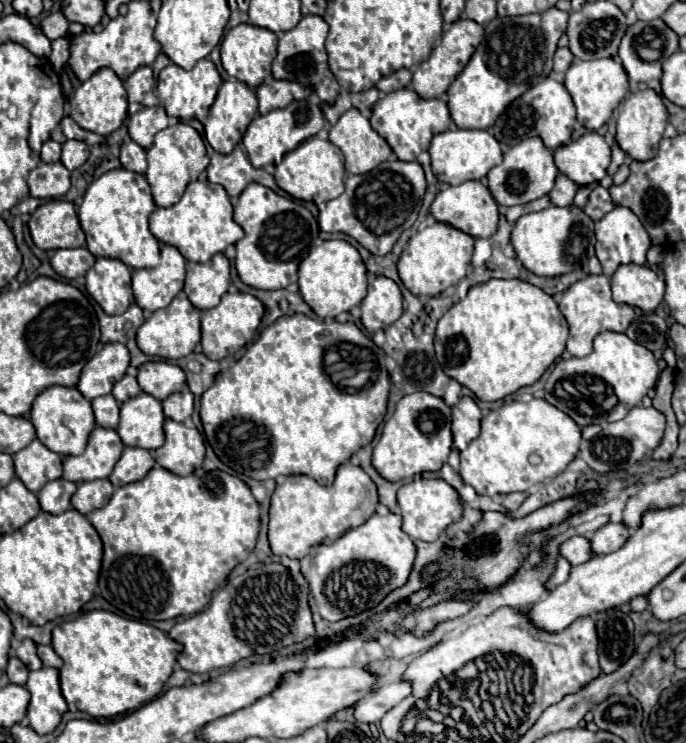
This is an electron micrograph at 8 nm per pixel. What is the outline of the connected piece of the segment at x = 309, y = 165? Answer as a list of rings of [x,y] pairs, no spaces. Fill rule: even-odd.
[[[312,136],[284,156],[284,160],[274,170],[274,178],[276,184],[292,198],[310,200],[320,206],[332,198],[338,198],[344,192],[344,156],[340,148],[334,146],[330,140],[320,140],[318,136]]]

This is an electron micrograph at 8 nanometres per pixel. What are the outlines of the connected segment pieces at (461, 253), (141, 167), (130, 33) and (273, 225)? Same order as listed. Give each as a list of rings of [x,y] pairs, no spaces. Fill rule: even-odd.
[[[436,222],[432,226],[422,228],[420,232],[416,232],[408,246],[404,248],[400,260],[398,260],[398,274],[404,282],[404,286],[416,294],[416,296],[436,296],[442,294],[446,288],[456,286],[468,270],[468,264],[472,260],[472,252],[474,252],[474,238],[464,234],[462,230],[444,224],[444,222]]]
[[[128,142],[122,144],[122,152],[120,152],[120,162],[126,170],[132,172],[146,172],[146,150],[142,146],[138,146],[136,142]]]
[[[130,2],[126,16],[118,14],[112,18],[102,32],[82,32],[70,40],[70,58],[68,66],[80,82],[88,80],[100,68],[112,68],[122,80],[126,80],[136,68],[150,66],[160,54],[162,46],[154,40],[156,14],[150,8],[150,2]]]
[[[248,184],[234,208],[234,220],[246,236],[236,244],[236,270],[244,284],[260,290],[280,290],[298,280],[298,264],[308,256],[310,236],[318,234],[318,222],[300,202],[284,198],[262,184]]]

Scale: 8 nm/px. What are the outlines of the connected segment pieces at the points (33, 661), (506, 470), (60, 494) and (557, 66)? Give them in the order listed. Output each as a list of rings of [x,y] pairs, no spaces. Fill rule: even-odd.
[[[22,640],[22,646],[16,650],[16,656],[28,666],[28,670],[40,670],[42,662],[36,654],[36,644],[32,640]]]
[[[534,398],[530,402],[510,402],[496,410],[492,410],[488,416],[482,418],[482,434],[470,442],[466,450],[460,452],[460,476],[464,484],[472,486],[478,494],[494,496],[494,494],[510,494],[520,490],[530,490],[532,486],[544,482],[546,478],[558,476],[566,470],[566,466],[576,458],[578,448],[582,440],[582,428],[564,412],[560,412],[556,406],[542,398]],[[530,454],[538,454],[542,458],[542,464],[532,466],[528,462]]]
[[[64,478],[52,480],[48,482],[40,492],[38,492],[38,500],[44,512],[50,514],[60,514],[66,512],[70,508],[70,498],[76,492],[76,484],[68,482]]]
[[[558,48],[554,54],[554,72],[566,72],[572,64],[572,52],[568,48]]]

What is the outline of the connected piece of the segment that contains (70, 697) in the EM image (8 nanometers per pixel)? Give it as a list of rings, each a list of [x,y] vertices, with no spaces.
[[[92,610],[52,630],[52,648],[64,660],[60,686],[68,704],[94,718],[110,718],[154,700],[172,674],[182,644],[156,626]]]

